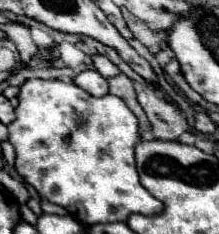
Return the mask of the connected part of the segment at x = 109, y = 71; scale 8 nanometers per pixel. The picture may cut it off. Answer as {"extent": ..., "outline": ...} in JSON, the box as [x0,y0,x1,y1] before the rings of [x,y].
{"extent":[92,56,120,78],"outline":[[[92,56],[92,60],[94,60],[94,66],[96,66],[96,70],[104,76],[104,78],[114,78],[114,76],[118,76],[120,74],[120,70],[118,70],[118,66],[114,64],[114,62],[110,62],[106,56]]]}

